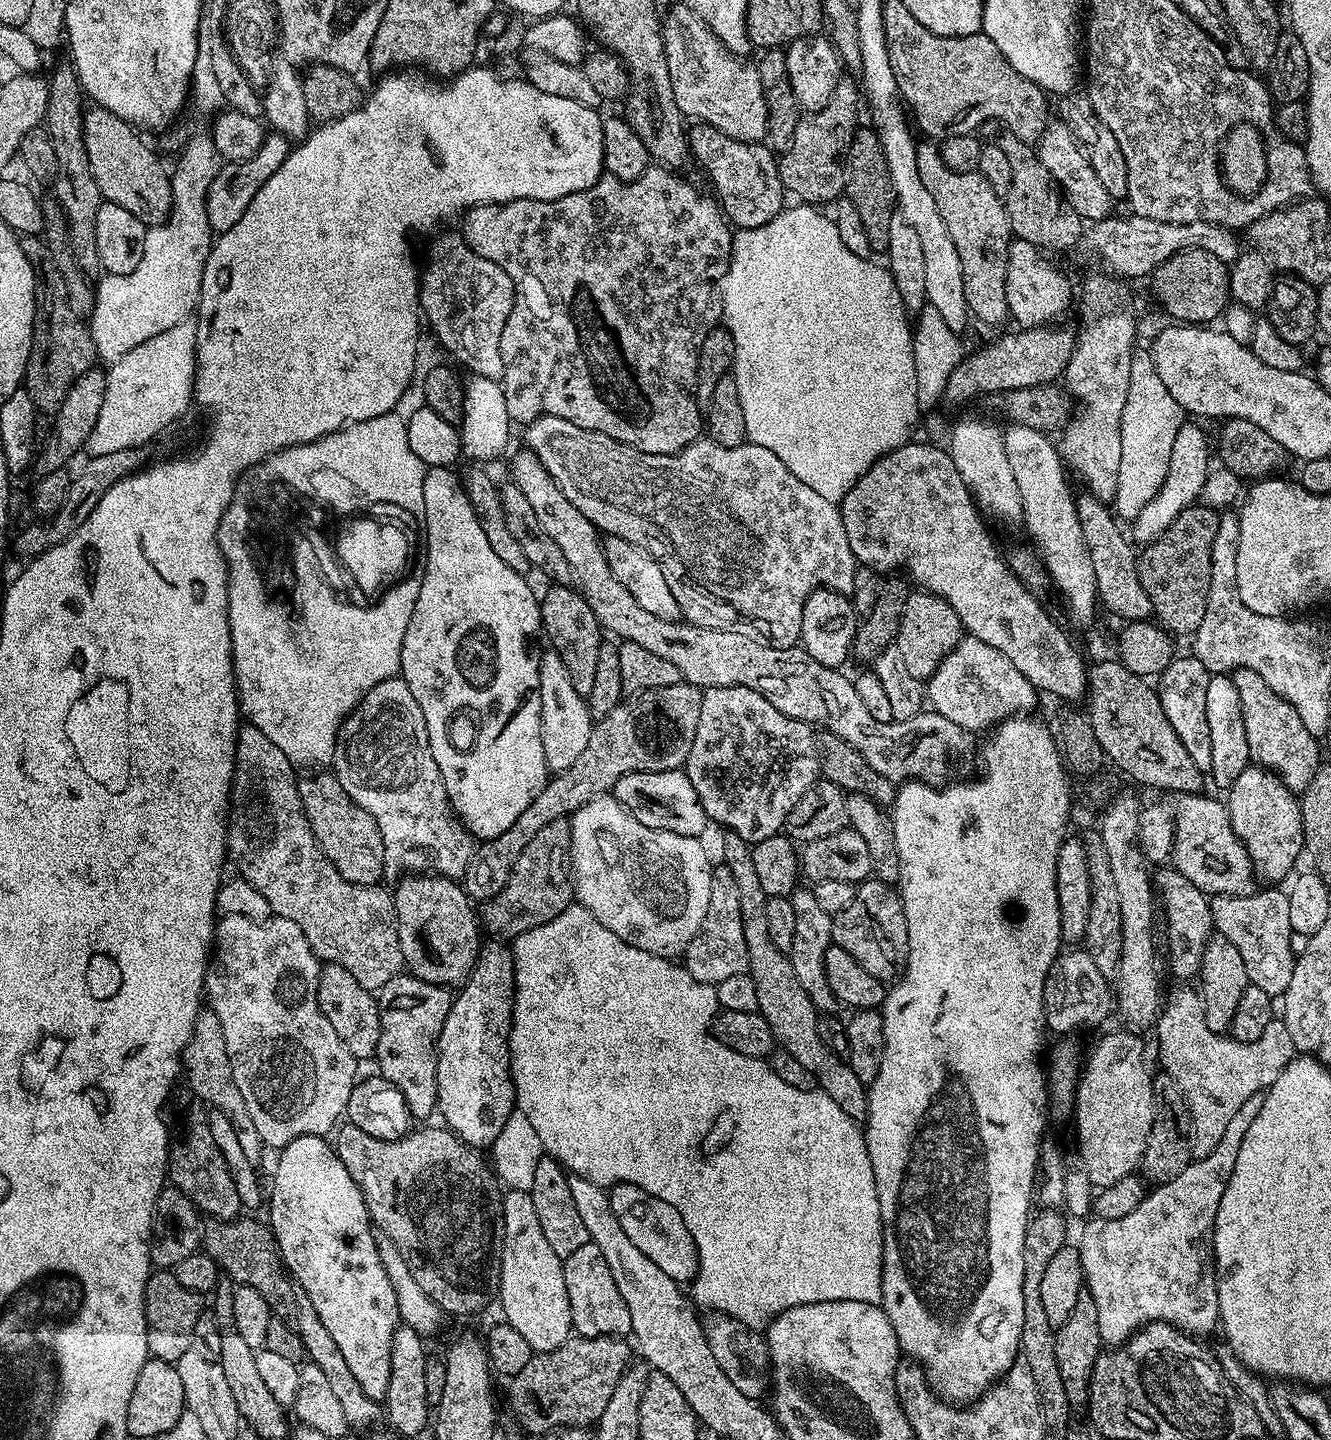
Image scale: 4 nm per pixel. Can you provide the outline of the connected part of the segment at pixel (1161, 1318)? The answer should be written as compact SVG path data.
M1263 1095L1246 1098L1242 1107L1230 1117L1218 1146L1214 1146L1210 1154L1193 1159L1186 1170L1178 1174L1178 1178L1170 1178L1170 1182L1155 1185L1145 1195L1138 1210L1126 1214L1126 1218L1092 1218L1087 1221L1089 1224L1078 1239L1078 1247L1086 1291L1094 1298L1094 1306L1098 1306L1101 1345L1124 1344L1137 1330L1148 1324L1172 1324L1181 1332L1196 1338L1204 1338L1200 1336L1217 1331L1220 1311L1216 1289L1216 1259L1212 1245L1214 1218L1218 1214L1218 1202L1222 1202L1222 1194L1230 1182L1230 1174L1234 1174L1234 1162L1238 1162L1242 1138L1246 1138L1246 1130L1250 1130L1254 1118L1258 1118L1258 1110L1262 1110L1263 1101Z

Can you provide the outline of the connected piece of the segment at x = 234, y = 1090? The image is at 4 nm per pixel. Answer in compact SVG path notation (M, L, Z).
M201 1007L200 1017L196 1019L194 1030L190 1034L190 1042L184 1048L182 1057L182 1072L188 1076L188 1084L196 1095L197 1101L203 1102L209 1109L226 1114L230 1126L234 1126L238 1142L246 1158L259 1165L260 1155L266 1152L266 1146L254 1126L254 1118L250 1118L250 1110L246 1101L238 1091L238 1082L234 1082L234 1070L230 1066L230 1054L226 1054L226 1037L222 1035L222 1022L218 1022L218 1014L210 1007Z

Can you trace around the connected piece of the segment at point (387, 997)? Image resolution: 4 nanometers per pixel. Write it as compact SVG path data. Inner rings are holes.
M411 974L390 978L390 982L378 990L380 1033L374 1064L380 1067L377 1068L379 1075L402 1090L402 1098L406 1098L406 1106L416 1122L427 1121L424 1119L438 1108L436 1043L442 1026L446 1026L446 1014L450 1014L453 999L453 993L445 985L431 984Z

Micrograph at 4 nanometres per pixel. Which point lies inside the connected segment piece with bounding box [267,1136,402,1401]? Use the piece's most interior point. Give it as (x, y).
(323, 1231)

